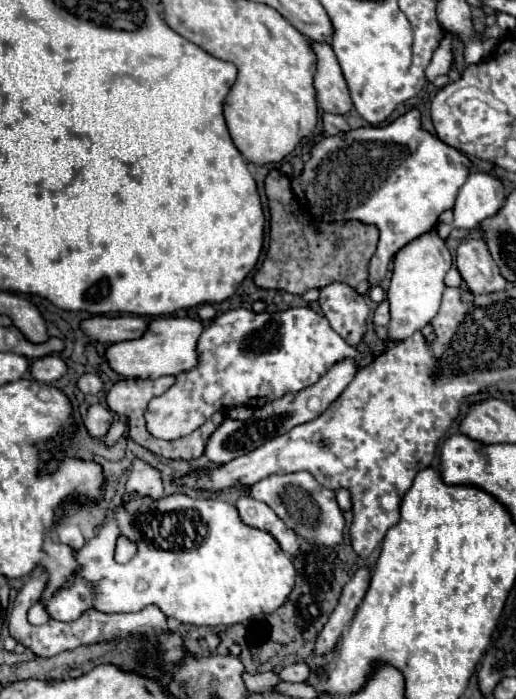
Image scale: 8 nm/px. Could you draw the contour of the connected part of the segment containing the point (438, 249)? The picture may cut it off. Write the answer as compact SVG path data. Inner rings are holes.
M433 229L413 239L409 245L405 245L395 255L393 263L395 263L393 277L387 291L387 299L391 305L391 321L387 325L387 331L393 341L399 341L419 331L425 323L429 323L437 315L441 305L441 295L445 291L443 277L451 269L453 259L445 241L437 235L437 229Z

